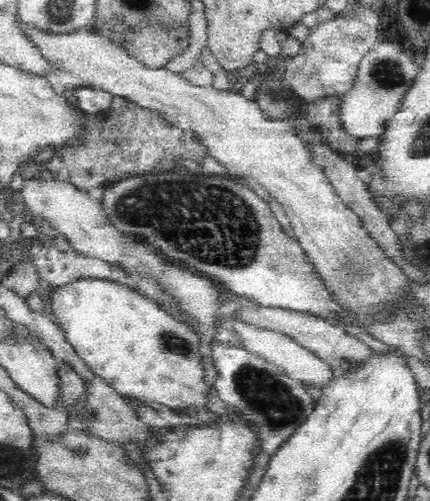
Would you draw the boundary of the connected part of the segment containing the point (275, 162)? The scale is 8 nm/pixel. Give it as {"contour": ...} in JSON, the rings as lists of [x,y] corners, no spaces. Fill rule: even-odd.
{"contour":[[[17,16],[17,24],[19,24],[19,28],[23,31],[23,34],[38,48],[42,57],[51,64],[52,71],[49,71],[45,76],[45,80],[52,86],[52,89],[60,94],[63,94],[65,91],[68,91],[72,88],[78,87],[91,87],[94,89],[101,89],[105,92],[110,93],[114,97],[122,97],[142,108],[147,108],[148,110],[152,110],[162,119],[164,119],[168,125],[172,125],[172,127],[176,127],[185,131],[192,131],[194,133],[194,137],[200,141],[206,149],[207,152],[218,161],[222,166],[230,172],[230,174],[238,175],[240,178],[251,180],[254,183],[257,183],[263,187],[266,187],[271,196],[283,207],[285,210],[285,214],[290,219],[291,226],[294,231],[294,236],[298,238],[299,243],[302,245],[302,248],[305,250],[305,253],[309,256],[310,262],[316,267],[318,274],[321,276],[321,279],[326,283],[326,286],[334,292],[332,297],[334,297],[340,304],[347,306],[347,308],[351,308],[351,310],[355,310],[359,316],[370,316],[370,314],[376,314],[376,312],[382,312],[382,308],[384,308],[384,304],[388,304],[388,302],[392,302],[392,300],[396,300],[396,298],[400,298],[405,294],[406,282],[408,282],[407,275],[402,273],[400,267],[396,266],[396,263],[390,261],[390,258],[386,258],[386,254],[380,250],[380,246],[370,238],[369,232],[364,230],[362,227],[362,221],[357,214],[354,214],[348,208],[348,205],[341,199],[339,194],[335,191],[334,185],[329,181],[329,178],[324,174],[324,169],[322,167],[312,163],[311,152],[309,152],[309,148],[307,148],[307,144],[304,143],[304,140],[298,139],[298,135],[294,133],[294,125],[290,120],[272,120],[267,118],[267,114],[259,107],[259,104],[255,100],[248,100],[240,92],[231,92],[230,90],[216,90],[213,86],[197,86],[192,85],[190,82],[187,82],[181,74],[171,72],[170,70],[162,67],[162,68],[148,68],[144,66],[141,62],[138,62],[132,56],[129,56],[127,52],[122,49],[122,46],[116,44],[110,38],[102,37],[101,35],[97,35],[91,32],[89,28],[80,28],[79,30],[72,32],[48,32],[46,30],[38,29],[34,27],[32,24],[22,22],[22,19]]]}

